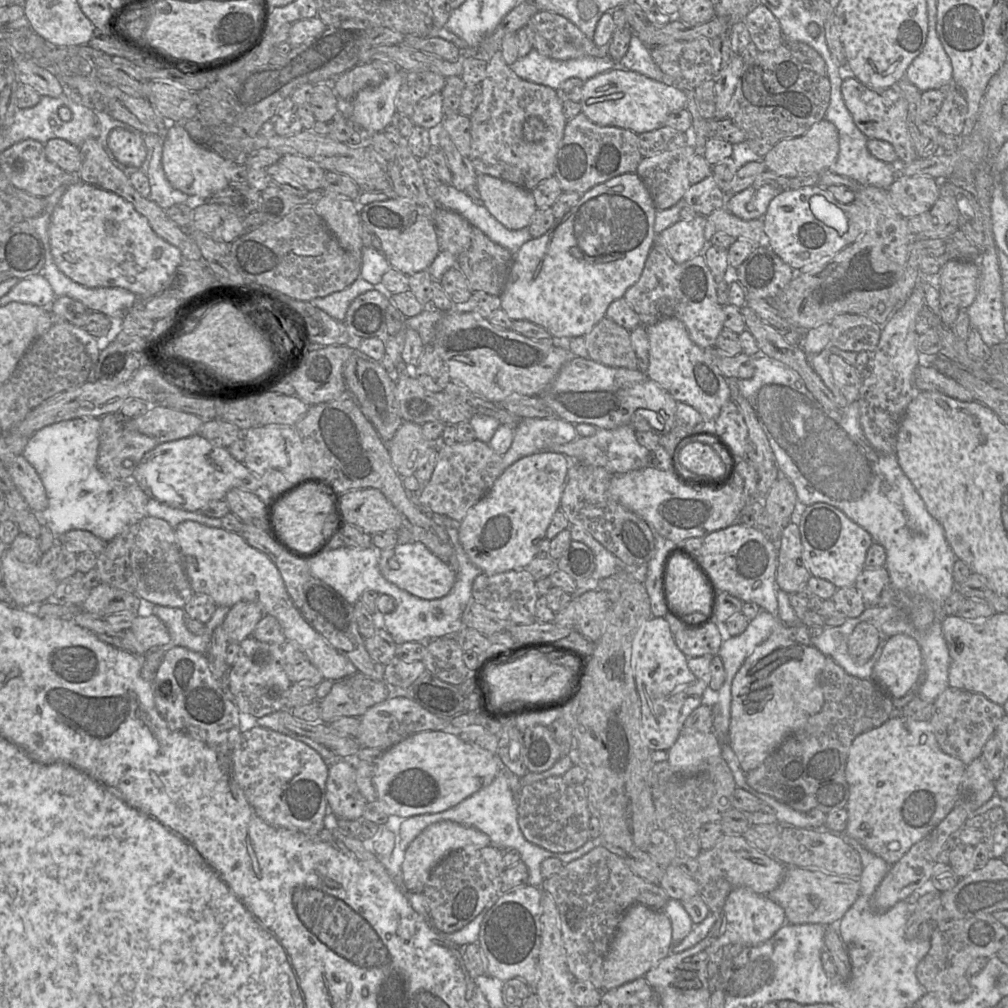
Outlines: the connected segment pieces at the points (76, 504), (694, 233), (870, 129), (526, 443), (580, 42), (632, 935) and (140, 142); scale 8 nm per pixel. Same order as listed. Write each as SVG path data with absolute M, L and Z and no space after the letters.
M80 417L70 420L61 421L58 423L54 423L51 425L48 425L46 427L43 427L42 429L38 430L36 433L34 433L27 441L27 444L22 452L22 455L25 457L25 459L34 467L36 472L38 473L44 487L47 493L47 502L48 506L42 513L37 514L43 514L43 525L48 527L50 531L55 534L56 536L59 536L61 534L64 534L71 530L86 530L97 537L101 538L105 542L111 541L116 535L118 535L120 532L122 532L127 526L139 523L143 518L147 516L163 519L166 522L168 522L173 528L175 528L178 524L180 524L183 521L195 521L200 524L209 526L209 527L216 527L220 528L222 527L221 518L211 518L206 515L204 515L201 511L187 511L178 507L171 506L169 504L160 502L156 499L153 499L149 497L137 484L137 482L132 479L108 479L104 477L97 469L96 467L96 459L98 454L98 447L99 447L99 434L100 434L100 418L96 417Z
M696 216L691 220L678 220L656 234L655 244L665 248L676 263L683 263L698 254L703 254L708 242L704 236L706 217Z
M848 77L843 79L841 93L854 123L868 139L889 142L898 156L899 165L907 165L918 158L907 127L908 102L899 91L893 88L873 90L854 77Z
M524 418L514 428L511 447L503 455L501 474L514 462L580 437L575 424L560 418Z
M539 10L527 26L533 33L533 49L557 60L608 55L608 44L599 47L573 22L561 14Z
M633 904L624 913L603 961L603 991L644 977L650 969L672 952L672 947L671 921L663 910L651 909L643 904Z
M114 128L107 138L113 156L125 166L140 168L146 159L144 137L138 130Z

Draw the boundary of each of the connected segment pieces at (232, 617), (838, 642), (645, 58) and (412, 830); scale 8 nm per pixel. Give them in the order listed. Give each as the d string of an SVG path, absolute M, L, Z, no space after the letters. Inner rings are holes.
M240 601L230 607L222 623L228 643L240 643L252 636L257 623L263 616L262 608L254 602Z
M828 345L819 354L809 356L809 363L832 392L837 405L836 409L824 407L807 389L796 371L765 355L758 355L753 358L754 374L751 378L736 379L734 382L756 415L773 450L778 468L781 474L791 482L797 500L804 506L824 503L842 511L849 519L868 531L874 542L885 548L886 562L884 567L889 573L889 586L892 586L898 593L922 595L931 601L934 608L934 620L924 632L918 631L913 626L907 614L901 608L895 605L887 607L876 605L867 607L857 618L847 618L841 626L825 627L820 636L811 639L813 647L826 657L832 658L848 674L860 679L873 679L873 666L881 656L882 650L890 637L904 634L915 639L921 648L926 678L918 691L913 685L905 696L891 699L895 707L893 714L901 714L903 706L914 697L919 696L926 702L934 703L937 697L949 687L950 655L942 631L942 621L946 616L944 602L955 589L952 572L957 557L947 542L941 525L928 512L924 501L903 472L896 455L878 453L864 436L859 420L859 403L857 401L848 403L834 382L828 364L828 358L832 354L829 347L832 346ZM859 623L869 623L876 627L880 638L875 653L863 665L856 664L848 652L848 638Z
M632 33L630 45L620 64L628 70L639 72L653 80L673 85L673 80L663 73L661 68L653 60L651 50L642 42L639 36Z
M497 774L496 778L486 787L466 798L456 806L435 814L423 814L405 818L400 826L400 847L405 852L409 844L427 827L440 821L452 821L467 827L475 828L489 836L491 845L500 849L516 849L520 853L521 861L528 868L528 883L534 887L541 887L544 880L541 874L541 863L547 858L558 858L565 865L584 856L598 845L601 840L588 840L575 851L567 853L553 853L529 842L523 835L518 824L518 802L510 789L507 778Z

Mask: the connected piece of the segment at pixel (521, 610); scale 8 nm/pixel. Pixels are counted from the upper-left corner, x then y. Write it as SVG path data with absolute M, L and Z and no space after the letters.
M526 569L510 570L494 575L479 574L472 585L472 598L498 617L515 624L531 624L536 620L536 603L539 599L536 580Z

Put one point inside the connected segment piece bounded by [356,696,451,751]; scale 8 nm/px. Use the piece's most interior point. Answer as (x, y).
(382, 726)

